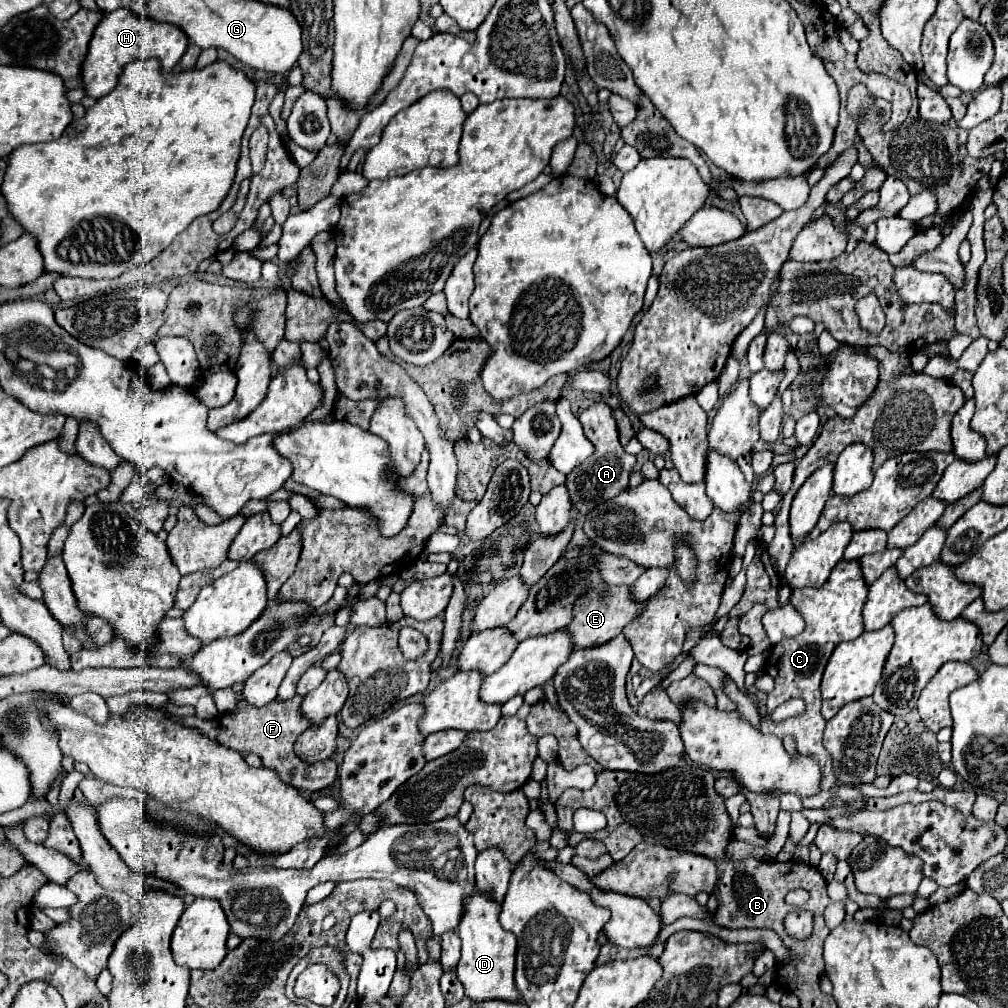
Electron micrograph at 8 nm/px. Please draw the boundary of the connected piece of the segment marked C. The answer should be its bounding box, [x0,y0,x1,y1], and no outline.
[760,561,868,791]

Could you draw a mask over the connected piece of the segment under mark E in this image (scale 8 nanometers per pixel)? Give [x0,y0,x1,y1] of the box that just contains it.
[568,587,648,647]

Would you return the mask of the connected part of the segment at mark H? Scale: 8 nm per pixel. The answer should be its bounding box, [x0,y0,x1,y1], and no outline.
[82,9,188,99]

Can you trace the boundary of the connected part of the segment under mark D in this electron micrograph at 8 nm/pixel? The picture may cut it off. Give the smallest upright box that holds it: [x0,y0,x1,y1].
[456,889,520,1001]

